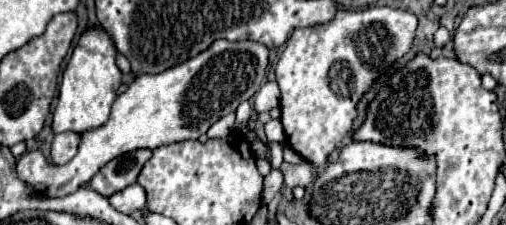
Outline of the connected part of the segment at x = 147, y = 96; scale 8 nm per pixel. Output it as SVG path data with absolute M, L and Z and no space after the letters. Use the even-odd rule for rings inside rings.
M215 40L201 54L171 66L161 74L137 76L113 102L109 120L83 134L79 152L71 162L63 166L49 166L41 150L31 150L17 160L17 174L23 182L45 194L67 196L87 184L101 166L125 152L137 148L155 150L171 142L195 140L203 136L213 122L229 112L235 112L243 100L249 100L261 88L267 64L269 48L261 42Z

